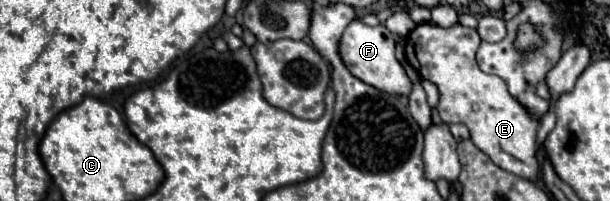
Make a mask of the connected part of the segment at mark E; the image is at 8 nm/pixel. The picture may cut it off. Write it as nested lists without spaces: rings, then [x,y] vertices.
[[[424,22],[408,34],[404,52],[406,60],[422,76],[422,80],[436,84],[440,92],[438,114],[442,122],[464,122],[474,146],[480,148],[496,166],[526,180],[536,180],[540,170],[534,152],[538,122],[510,96],[502,78],[484,74],[478,68],[474,58],[478,44],[480,36],[472,28],[464,28],[462,24],[442,28],[438,24]]]

